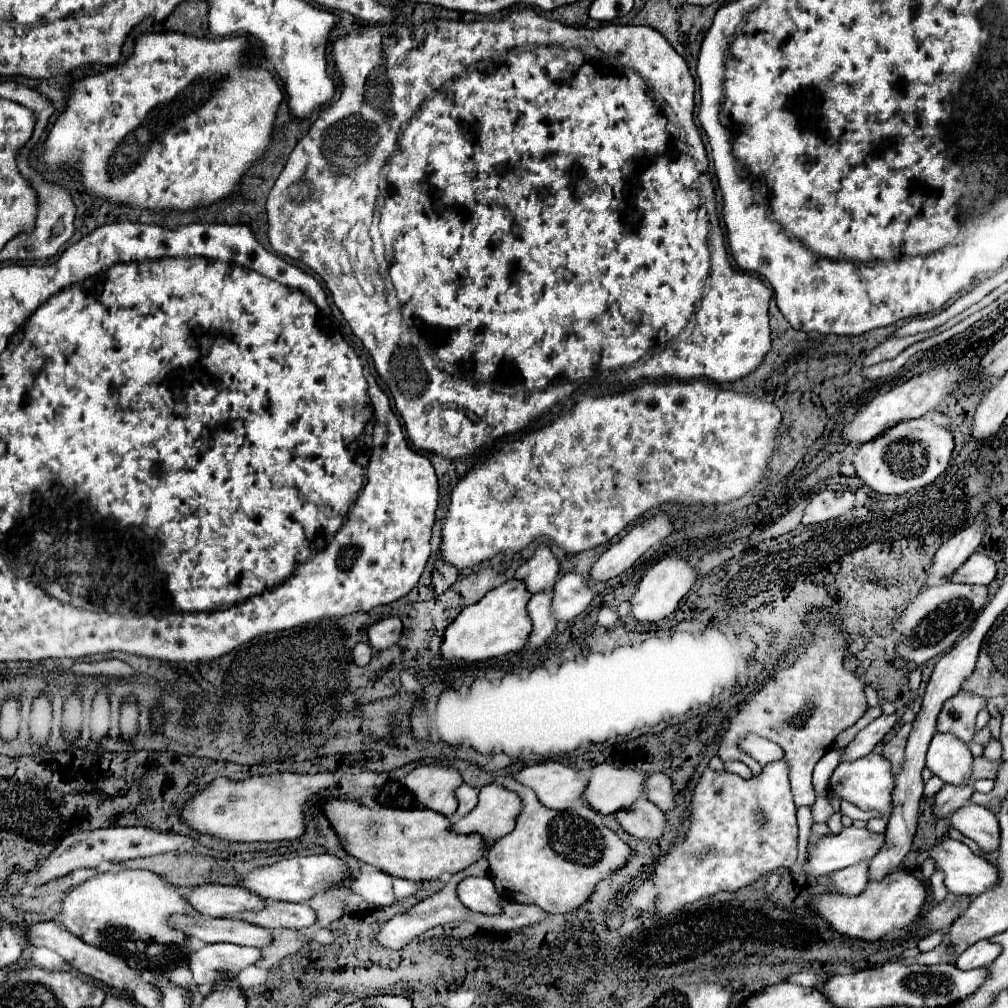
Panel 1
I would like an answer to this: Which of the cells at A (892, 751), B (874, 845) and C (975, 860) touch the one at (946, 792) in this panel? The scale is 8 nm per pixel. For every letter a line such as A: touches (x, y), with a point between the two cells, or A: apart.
A: apart
B: apart
C: apart

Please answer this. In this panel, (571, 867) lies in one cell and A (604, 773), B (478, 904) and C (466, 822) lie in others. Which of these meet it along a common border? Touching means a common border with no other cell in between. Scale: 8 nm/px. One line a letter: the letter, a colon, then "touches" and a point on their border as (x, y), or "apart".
A: touches (594, 809)
B: touches (495, 887)
C: touches (520, 808)

